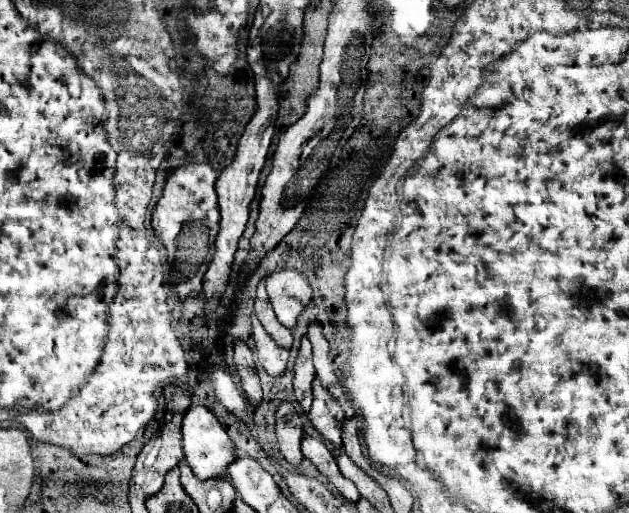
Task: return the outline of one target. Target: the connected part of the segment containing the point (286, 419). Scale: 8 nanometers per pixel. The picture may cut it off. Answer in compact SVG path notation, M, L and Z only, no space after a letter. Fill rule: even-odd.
M282 402L276 410L276 436L280 442L282 456L292 466L298 466L302 460L302 452L300 452L302 420L296 414L296 408L292 406L292 402Z

